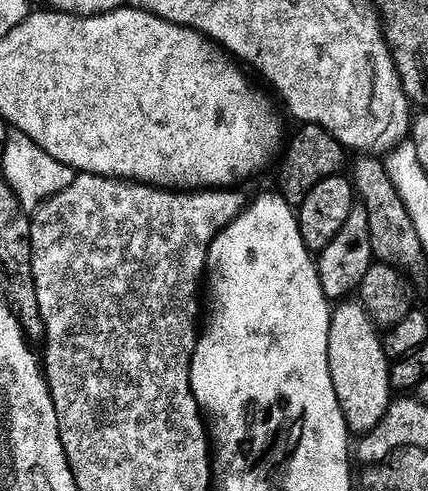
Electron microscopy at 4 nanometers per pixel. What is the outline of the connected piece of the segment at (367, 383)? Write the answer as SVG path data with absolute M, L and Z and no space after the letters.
M343 301L334 308L329 333L329 369L348 428L355 433L371 431L385 417L393 402L393 392L380 328L362 302Z

